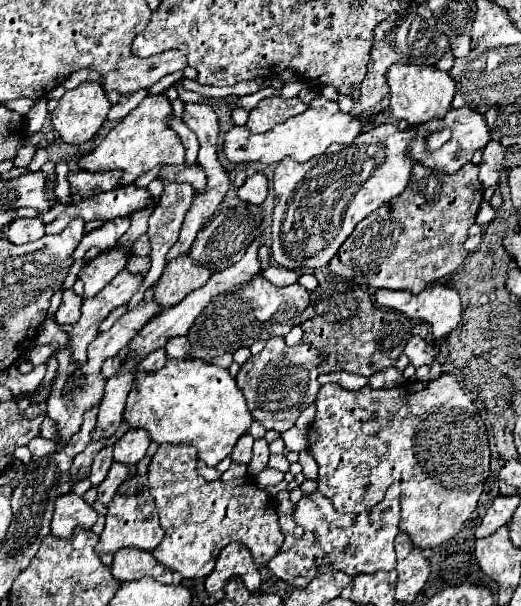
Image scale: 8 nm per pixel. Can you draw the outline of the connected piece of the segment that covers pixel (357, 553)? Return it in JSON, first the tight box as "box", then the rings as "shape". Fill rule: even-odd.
{"box":[269,487,399,589],"shape":[[[391,487],[385,493],[383,503],[359,513],[359,515],[339,515],[333,507],[329,499],[323,499],[319,493],[313,493],[309,497],[301,497],[301,501],[295,505],[295,521],[305,529],[305,535],[285,553],[279,553],[275,559],[269,561],[269,569],[273,571],[273,575],[285,583],[289,583],[291,587],[297,589],[305,589],[313,577],[317,573],[325,573],[325,571],[343,571],[351,577],[359,575],[359,573],[375,573],[375,571],[391,571],[395,567],[395,549],[393,549],[393,541],[395,535],[399,533],[399,489]]]}

